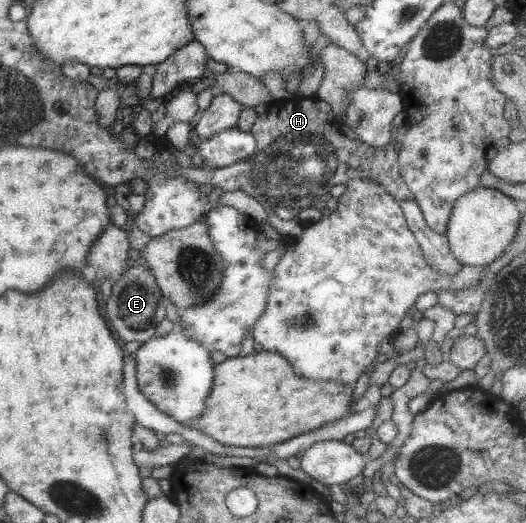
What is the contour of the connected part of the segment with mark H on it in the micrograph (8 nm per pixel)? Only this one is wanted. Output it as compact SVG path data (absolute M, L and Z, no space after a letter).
M294 95L290 98L281 98L272 100L262 114L256 116L255 122L251 127L250 133L256 140L256 149L252 156L245 160L220 168L211 169L202 165L185 169L179 167L181 176L185 176L195 184L209 184L212 188L221 188L222 192L233 192L233 190L243 190L247 196L251 196L257 202L268 202L269 206L281 205L283 208L299 210L296 218L301 221L319 221L322 218L321 212L315 208L309 207L309 204L315 199L327 197L330 188L337 184L347 184L349 180L355 178L365 178L373 181L373 184L381 184L383 190L393 196L399 208L402 210L407 229L412 233L414 240L420 247L425 263L436 272L443 275L451 275L458 272L459 262L451 255L448 241L444 235L439 235L430 230L425 225L425 220L417 206L411 191L405 186L404 180L400 174L398 164L398 148L393 144L385 144L381 148L373 148L359 139L348 139L341 133L341 123L331 111L331 107L325 101L315 97L300 97Z

